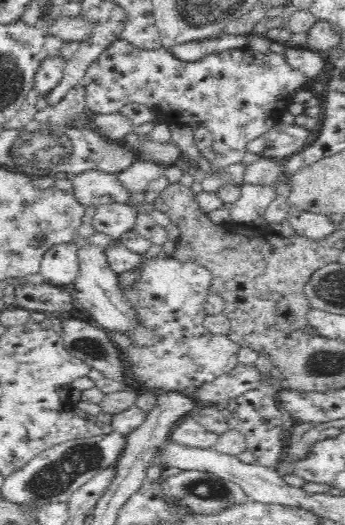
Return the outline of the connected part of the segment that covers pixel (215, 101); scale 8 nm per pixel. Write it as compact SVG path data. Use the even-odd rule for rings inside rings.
M123 38L115 40L84 71L79 84L85 87L89 112L109 115L119 112L125 104L136 103L155 110L170 124L190 123L197 149L215 169L240 163L247 152L246 145L280 122L282 114L292 104L295 91L306 88L313 79L291 68L282 54L261 53L248 46L205 56L195 62L183 62L162 47L155 50L137 48Z

